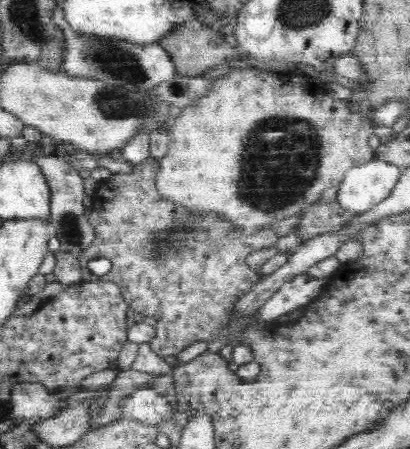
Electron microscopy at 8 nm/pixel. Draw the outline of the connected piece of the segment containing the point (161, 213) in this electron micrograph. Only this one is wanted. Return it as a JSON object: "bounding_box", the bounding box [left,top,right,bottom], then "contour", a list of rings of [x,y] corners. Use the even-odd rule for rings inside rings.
{"bounding_box":[78,158,278,357],"contour":[[[148,158],[144,160],[141,164],[133,166],[134,171],[130,174],[114,174],[111,175],[107,180],[102,180],[98,183],[96,191],[90,197],[91,200],[91,214],[87,217],[87,220],[91,223],[94,228],[94,242],[82,250],[78,256],[79,265],[82,269],[83,281],[109,281],[114,285],[117,285],[122,292],[123,299],[129,304],[132,310],[136,313],[140,313],[144,316],[153,316],[156,318],[157,322],[155,324],[155,335],[154,338],[149,342],[151,349],[158,354],[158,356],[165,357],[170,355],[178,355],[182,350],[188,348],[190,344],[196,341],[204,340],[207,342],[213,341],[223,334],[223,328],[232,314],[232,306],[235,306],[236,300],[246,295],[258,282],[261,282],[260,275],[257,271],[254,271],[245,262],[249,254],[252,254],[255,250],[260,250],[261,248],[274,247],[278,242],[278,235],[275,233],[273,226],[268,226],[266,229],[260,230],[254,234],[240,234],[237,232],[236,227],[232,227],[228,224],[226,219],[217,218],[216,215],[206,214],[204,216],[188,216],[184,212],[184,207],[180,207],[176,202],[165,200],[157,192],[157,187],[155,186],[155,177],[160,169],[160,162],[158,159]],[[94,258],[108,258],[111,261],[111,270],[104,274],[103,276],[94,275],[87,267],[89,260],[94,260]]]}

